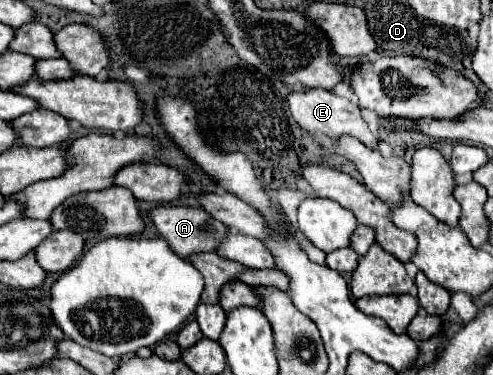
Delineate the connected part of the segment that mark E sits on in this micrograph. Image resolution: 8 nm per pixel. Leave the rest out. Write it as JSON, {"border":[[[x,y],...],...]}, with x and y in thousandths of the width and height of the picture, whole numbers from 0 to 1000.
{"border":[[[633,235],[633,240],[617,240],[617,245],[588,245],[584,251],[584,283],[588,283],[588,299],[596,309],[596,320],[625,352],[633,357],[649,357],[649,363],[661,363],[661,368],[690,368],[694,357],[706,357],[706,363],[718,363],[726,373],[734,373],[742,389],[751,395],[767,395],[767,373],[759,368],[759,357],[751,352],[746,331],[734,320],[734,304],[730,304],[730,288],[726,277],[710,272],[706,261],[694,261],[694,256],[682,256],[677,245],[669,240],[653,240],[653,235]]]}

